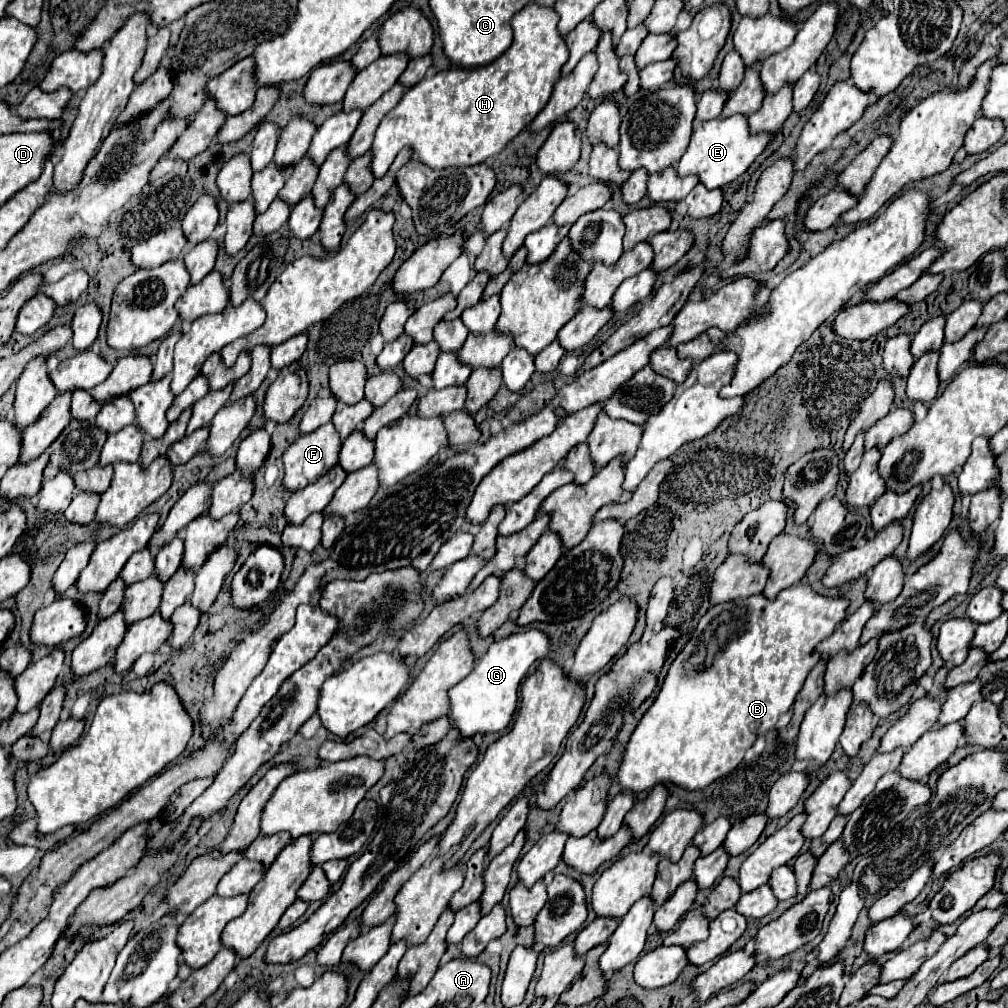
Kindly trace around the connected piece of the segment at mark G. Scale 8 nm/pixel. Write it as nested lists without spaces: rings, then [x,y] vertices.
[[[528,630],[522,634],[512,634],[488,648],[488,652],[476,662],[476,668],[454,688],[450,688],[450,710],[448,720],[454,730],[458,730],[458,738],[474,738],[476,734],[492,734],[504,730],[516,708],[518,708],[518,688],[530,666],[546,658],[550,654],[550,638],[540,630]]]

